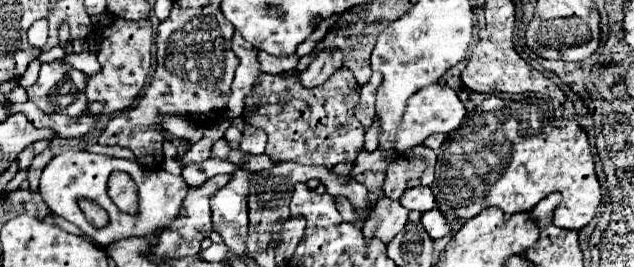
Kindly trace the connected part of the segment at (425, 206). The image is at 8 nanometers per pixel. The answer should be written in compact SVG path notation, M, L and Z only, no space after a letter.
M421 187L421 191L405 191L401 203L407 203L409 211L429 211L435 207L435 195L431 187Z

